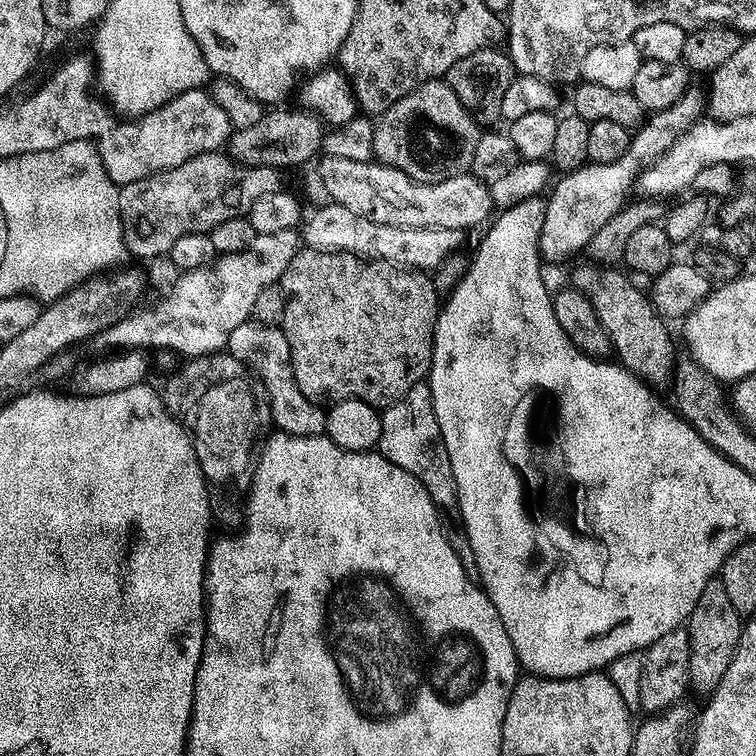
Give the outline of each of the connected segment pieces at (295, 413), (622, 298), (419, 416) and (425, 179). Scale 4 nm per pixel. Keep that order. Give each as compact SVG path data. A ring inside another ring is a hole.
M249 318L242 322L242 326L234 329L234 334L230 334L226 352L243 364L266 390L272 411L272 422L279 431L295 436L325 435L325 409L310 398L306 398L302 390L298 390L298 382L292 369L290 342L286 342L283 327L266 326Z
M584 262L581 268L572 272L571 287L577 288L590 298L596 307L602 326L612 335L612 347L619 363L649 386L664 384L673 379L677 367L676 348L672 345L672 336L668 333L669 325L664 317L657 314L652 301L640 288L632 285L631 275L623 276L615 267L601 266Z
M421 382L414 385L402 399L387 405L380 412L380 421L382 422L382 434L378 445L380 455L402 466L402 470L414 474L414 478L418 478L418 482L426 486L437 509L455 509L457 503L454 470L446 454L442 430L438 426L438 414L434 410L432 401L432 390L427 383Z
M443 79L427 80L419 84L410 94L406 94L394 106L379 113L373 130L374 156L379 163L402 170L412 180L423 184L446 182L446 178L458 178L471 169L474 162L474 149L478 146L481 125L458 102L458 94Z

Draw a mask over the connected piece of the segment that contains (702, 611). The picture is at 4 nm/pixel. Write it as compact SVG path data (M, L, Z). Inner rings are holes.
M719 578L710 581L706 590L702 590L698 602L694 602L694 610L688 615L686 627L690 642L688 683L693 693L696 691L711 694L718 682L722 682L722 674L726 674L730 667L742 627L742 614L734 610L726 595L726 586Z

